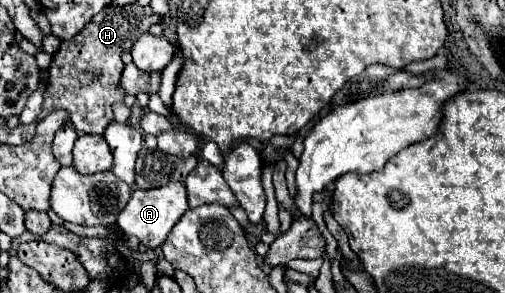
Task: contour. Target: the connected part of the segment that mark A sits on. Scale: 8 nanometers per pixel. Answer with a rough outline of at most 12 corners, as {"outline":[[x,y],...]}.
{"outline":[[183,184],[133,190],[117,216],[149,248],[185,214]]}

